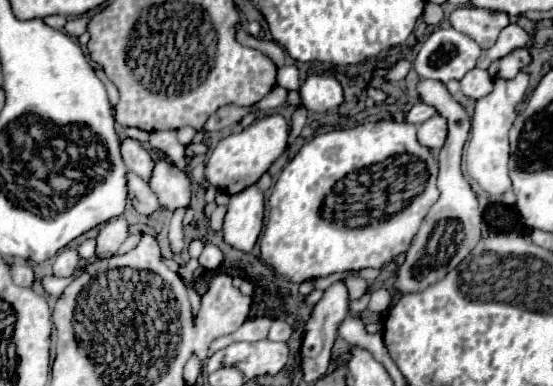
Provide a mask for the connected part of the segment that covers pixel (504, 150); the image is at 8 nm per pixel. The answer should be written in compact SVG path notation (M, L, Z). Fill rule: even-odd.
M520 72L514 80L496 80L494 90L476 102L476 110L472 116L472 130L466 148L466 170L480 184L480 188L488 194L506 194L510 190L508 176L508 130L516 118L516 106L524 100L528 90L528 74Z

